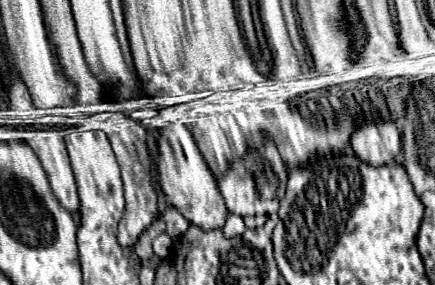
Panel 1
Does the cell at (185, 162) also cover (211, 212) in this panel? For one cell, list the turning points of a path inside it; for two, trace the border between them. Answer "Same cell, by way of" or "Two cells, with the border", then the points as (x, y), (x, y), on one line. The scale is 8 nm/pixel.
Same cell, by way of (195, 188)

